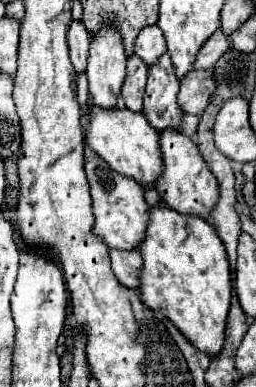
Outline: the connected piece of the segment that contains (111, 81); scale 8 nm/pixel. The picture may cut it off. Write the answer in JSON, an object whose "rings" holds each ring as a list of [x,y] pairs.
{"rings":[[[104,26],[102,32],[92,38],[86,76],[90,84],[88,104],[102,110],[116,108],[126,76],[126,56],[122,38],[114,26]]]}

